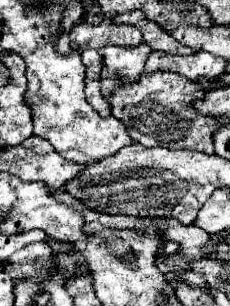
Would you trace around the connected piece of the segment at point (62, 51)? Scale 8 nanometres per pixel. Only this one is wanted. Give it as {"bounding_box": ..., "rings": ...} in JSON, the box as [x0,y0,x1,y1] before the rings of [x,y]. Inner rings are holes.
{"bounding_box":[55,31,73,55],"rings":[[[63,31],[63,33],[59,33],[57,37],[55,37],[55,51],[59,53],[59,55],[69,55],[69,53],[73,53],[73,49],[71,49],[71,45],[69,45],[71,41],[69,41],[69,35]]]}

